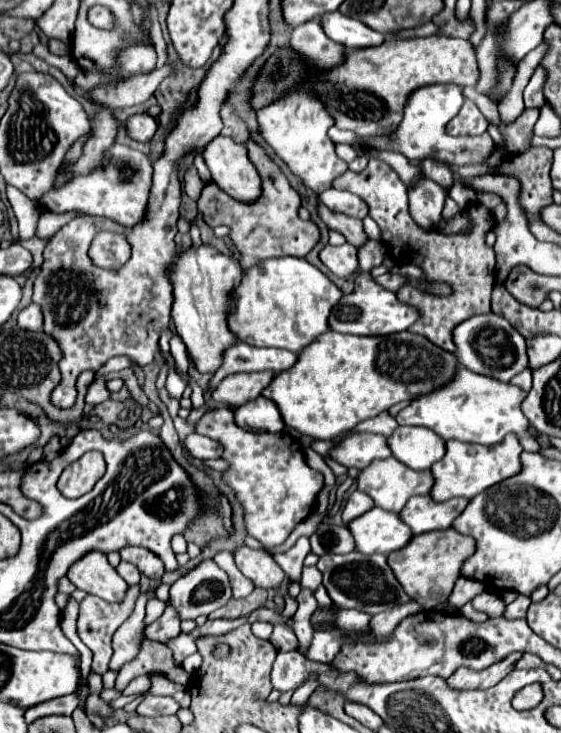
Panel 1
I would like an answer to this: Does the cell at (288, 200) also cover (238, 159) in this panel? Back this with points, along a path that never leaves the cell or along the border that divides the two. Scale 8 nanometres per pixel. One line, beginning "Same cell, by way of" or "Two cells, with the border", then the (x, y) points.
Two cells, with the border (249, 204), (256, 203), (257, 199), (261, 196), (262, 179), (257, 168), (249, 159), (246, 144)

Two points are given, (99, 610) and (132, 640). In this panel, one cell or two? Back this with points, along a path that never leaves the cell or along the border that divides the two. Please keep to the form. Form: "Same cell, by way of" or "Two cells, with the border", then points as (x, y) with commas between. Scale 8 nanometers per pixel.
Two cells, with the border (108, 670), (114, 653), (112, 646), (113, 635), (133, 613), (138, 596), (142, 594)

